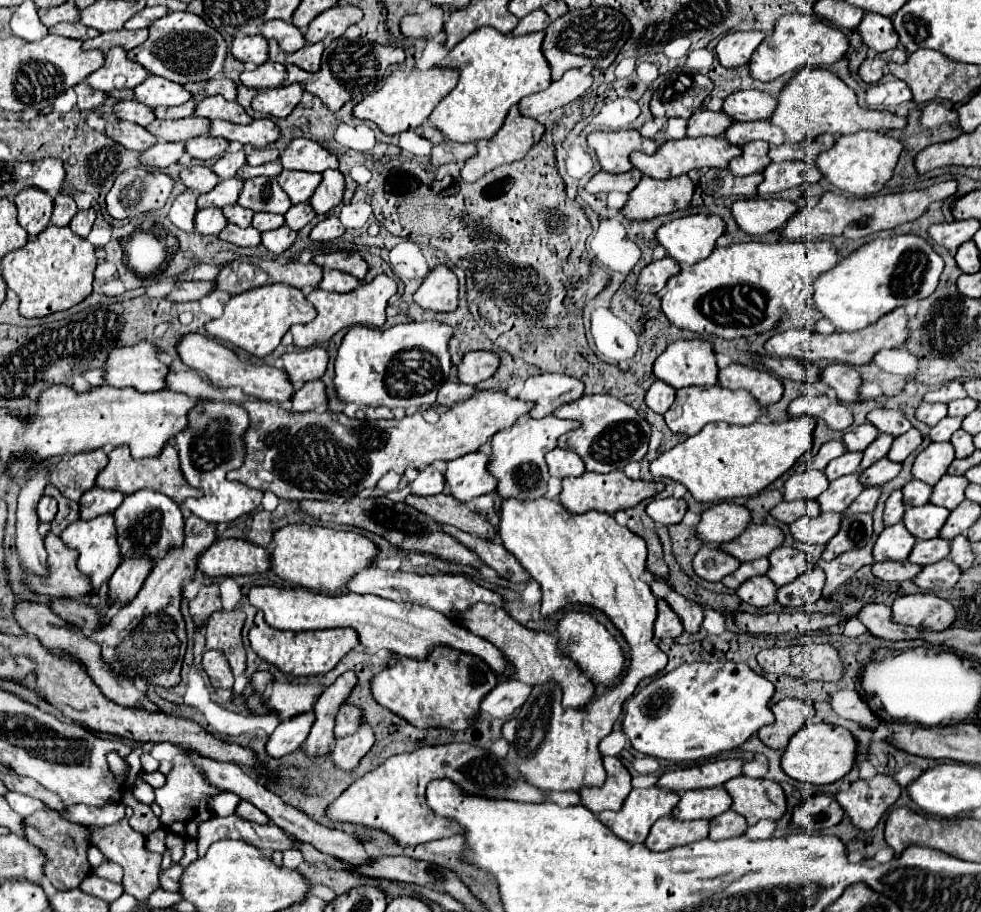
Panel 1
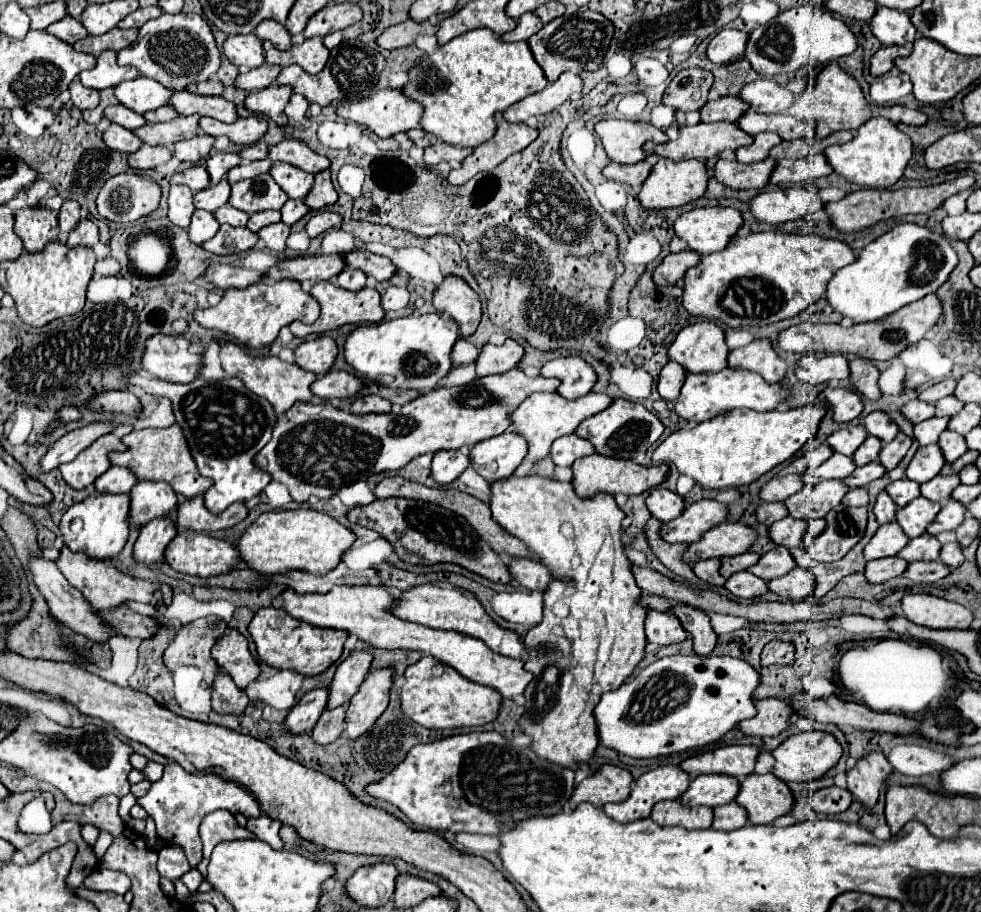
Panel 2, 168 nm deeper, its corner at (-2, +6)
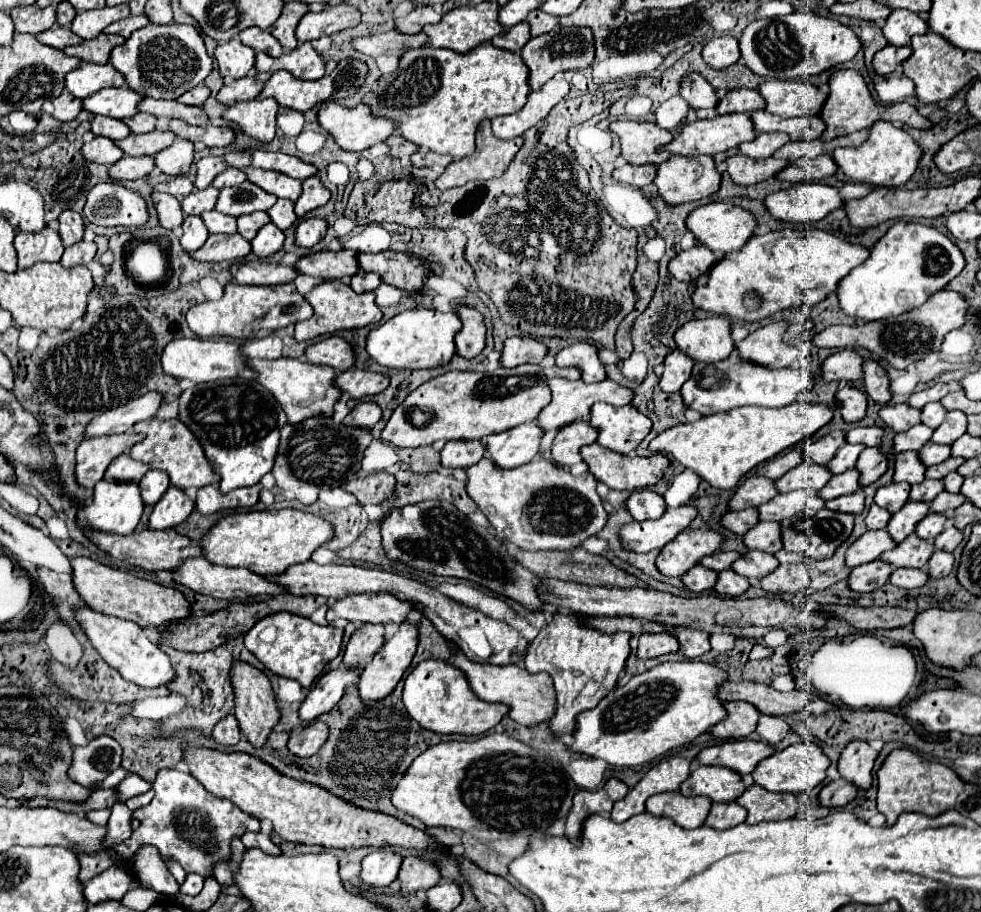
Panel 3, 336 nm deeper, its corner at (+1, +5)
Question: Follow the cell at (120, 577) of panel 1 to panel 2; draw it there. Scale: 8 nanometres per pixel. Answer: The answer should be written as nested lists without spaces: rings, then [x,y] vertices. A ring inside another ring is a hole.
[[[158,517],[156,521],[150,521],[150,525],[144,525],[134,545],[136,561],[144,565],[162,561],[164,549],[174,539],[174,535],[176,535],[174,517]]]

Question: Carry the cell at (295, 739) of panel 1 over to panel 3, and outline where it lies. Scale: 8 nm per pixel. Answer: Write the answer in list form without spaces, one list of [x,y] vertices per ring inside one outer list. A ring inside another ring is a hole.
[[[339,668],[323,674],[317,680],[317,684],[311,688],[311,692],[305,696],[305,700],[301,702],[299,720],[309,724],[321,714],[329,712],[341,700],[345,686],[349,682],[357,682],[357,674],[359,670],[347,670],[347,668]]]

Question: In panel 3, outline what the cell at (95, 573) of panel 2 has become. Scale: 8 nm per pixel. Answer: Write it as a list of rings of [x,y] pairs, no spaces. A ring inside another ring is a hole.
[[[71,558],[73,568],[73,586],[87,606],[137,622],[141,628],[165,628],[171,620],[189,616],[189,602],[177,588],[167,588],[157,582],[149,582],[133,576],[131,572],[109,568],[91,558]]]

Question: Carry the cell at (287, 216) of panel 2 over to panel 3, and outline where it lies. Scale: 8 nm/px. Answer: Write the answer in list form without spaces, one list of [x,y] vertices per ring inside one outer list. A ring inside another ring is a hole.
[[[279,200],[273,208],[269,208],[267,214],[271,216],[271,222],[273,222],[277,228],[281,228],[281,230],[287,230],[287,228],[293,226],[295,220],[297,220],[297,216],[295,216],[295,212],[293,212],[293,202],[291,202],[291,200]]]

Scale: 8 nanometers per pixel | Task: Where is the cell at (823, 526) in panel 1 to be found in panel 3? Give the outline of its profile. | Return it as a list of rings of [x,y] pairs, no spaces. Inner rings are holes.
[[[759,522],[753,530],[745,534],[745,546],[749,550],[763,550],[775,554],[783,548],[781,524],[779,522]]]

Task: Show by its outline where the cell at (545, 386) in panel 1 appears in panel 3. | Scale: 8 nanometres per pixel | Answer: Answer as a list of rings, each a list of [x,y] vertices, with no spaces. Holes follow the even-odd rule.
[[[575,342],[555,354],[555,366],[559,368],[577,368],[581,372],[581,380],[587,384],[605,380],[603,364],[597,356],[597,348],[589,342]]]

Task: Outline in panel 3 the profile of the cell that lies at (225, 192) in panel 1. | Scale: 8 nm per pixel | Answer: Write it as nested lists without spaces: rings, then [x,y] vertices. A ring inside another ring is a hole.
[[[209,186],[205,190],[191,192],[183,202],[181,208],[185,214],[203,214],[207,210],[213,210],[219,198],[219,190],[215,186]]]

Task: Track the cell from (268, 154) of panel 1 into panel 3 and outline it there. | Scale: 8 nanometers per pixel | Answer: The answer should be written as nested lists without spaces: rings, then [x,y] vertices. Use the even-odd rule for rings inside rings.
[[[233,150],[233,152],[225,154],[223,158],[225,158],[227,166],[233,166],[233,168],[247,168],[251,164],[251,152],[247,152],[247,150],[243,150],[243,152]]]

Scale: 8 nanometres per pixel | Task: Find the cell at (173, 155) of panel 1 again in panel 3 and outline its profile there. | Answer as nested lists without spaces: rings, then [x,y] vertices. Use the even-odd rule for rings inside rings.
[[[123,156],[119,162],[109,166],[109,176],[113,180],[137,180],[155,168],[153,156]]]

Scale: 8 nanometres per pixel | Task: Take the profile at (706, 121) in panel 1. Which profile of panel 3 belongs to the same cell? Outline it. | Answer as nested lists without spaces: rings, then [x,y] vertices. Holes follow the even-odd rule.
[[[733,90],[727,92],[719,104],[717,104],[717,114],[731,114],[731,112],[755,112],[765,108],[765,100],[761,98],[761,94],[757,94],[757,90]]]

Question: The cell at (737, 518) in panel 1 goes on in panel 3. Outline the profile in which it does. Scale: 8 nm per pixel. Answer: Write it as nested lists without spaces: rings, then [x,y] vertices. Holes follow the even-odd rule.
[[[691,504],[669,508],[659,520],[631,522],[621,528],[623,546],[633,552],[649,552],[655,548],[667,546],[675,536],[689,528],[689,524],[697,516],[697,508]]]

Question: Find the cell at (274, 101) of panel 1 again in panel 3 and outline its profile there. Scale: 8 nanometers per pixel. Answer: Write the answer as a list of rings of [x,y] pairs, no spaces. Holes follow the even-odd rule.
[[[275,98],[237,102],[225,112],[225,120],[261,142],[271,142],[277,130],[277,108],[279,104]]]

